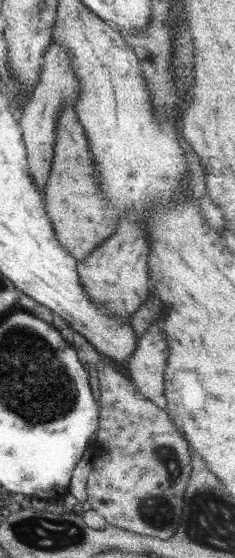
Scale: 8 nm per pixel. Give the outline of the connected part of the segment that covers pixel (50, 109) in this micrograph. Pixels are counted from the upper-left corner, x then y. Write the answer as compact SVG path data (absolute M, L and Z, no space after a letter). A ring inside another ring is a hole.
M51 43L44 53L43 69L41 69L38 82L34 85L24 110L18 117L23 143L27 150L28 172L43 196L54 156L56 119L63 106L74 105L78 91L78 79L76 73L71 70L67 52L58 43Z

